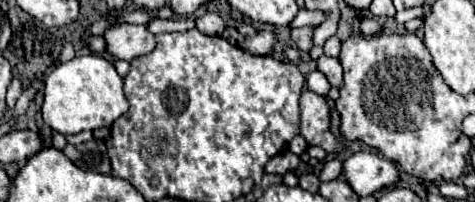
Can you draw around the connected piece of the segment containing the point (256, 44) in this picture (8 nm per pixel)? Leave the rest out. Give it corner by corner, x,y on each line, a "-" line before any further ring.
273,27
257,29
257,33
245,43
245,49
247,49
251,55
271,55
277,39
279,39
279,37
277,37
277,33
275,33

